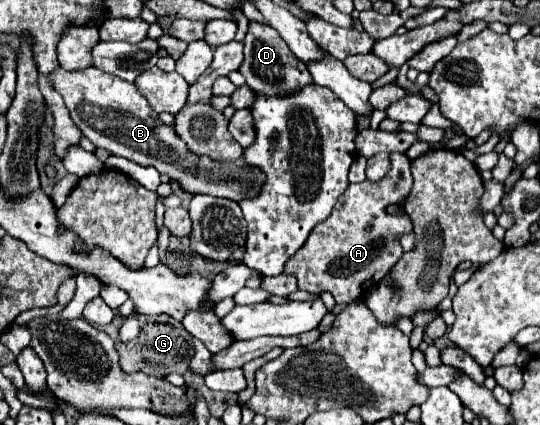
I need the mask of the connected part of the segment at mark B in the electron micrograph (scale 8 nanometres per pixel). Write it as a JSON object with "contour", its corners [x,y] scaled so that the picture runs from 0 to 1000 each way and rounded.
{"contour":[[[104,155],[93,169],[93,193],[100,212],[119,231],[137,292],[159,325],[167,325],[174,344],[237,372],[252,386],[285,391],[296,409],[311,409],[319,424],[330,424],[333,438],[356,447],[356,456],[393,456],[444,475],[444,466],[467,466],[467,456],[474,456],[474,447],[481,447],[489,433],[481,400],[459,391],[452,372],[430,381],[400,381],[352,362],[319,296],[307,296],[293,282],[293,268],[281,264],[274,235],[259,226],[259,216],[252,216],[252,202],[241,193],[193,174],[174,155],[163,155],[156,165],[122,165],[115,155]]]}

